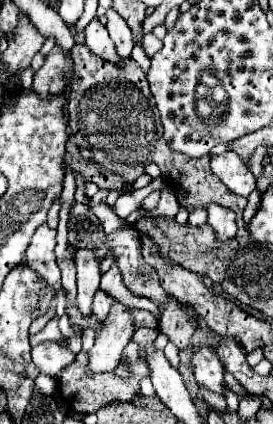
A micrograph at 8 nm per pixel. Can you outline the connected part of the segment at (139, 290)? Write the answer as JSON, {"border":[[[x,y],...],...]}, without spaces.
{"border":[[[99,228],[93,232],[93,239],[89,242],[77,242],[76,247],[78,249],[92,248],[96,250],[96,257],[100,263],[105,259],[107,252],[112,251],[112,254],[114,254],[114,262],[116,262],[116,266],[120,268],[122,280],[124,280],[126,288],[128,288],[134,296],[144,296],[144,298],[148,298],[148,300],[152,300],[152,302],[158,302],[158,304],[168,302],[168,300],[172,298],[172,296],[166,294],[166,290],[162,288],[160,278],[158,278],[158,272],[144,262],[142,252],[140,252],[142,244],[140,244],[140,240],[138,240],[138,232],[136,232],[136,230],[132,230],[132,228],[120,228],[120,230],[115,230],[106,236],[103,229]]]}

